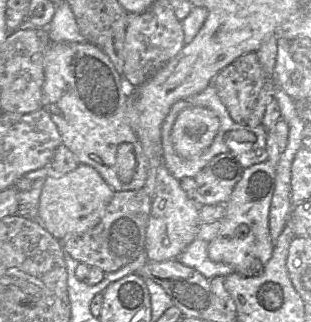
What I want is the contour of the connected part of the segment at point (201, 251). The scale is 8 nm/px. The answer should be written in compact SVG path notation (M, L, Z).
M196 238L178 256L177 260L185 266L191 267L211 280L217 276L228 276L234 269L221 262L214 262L208 256L208 242Z

